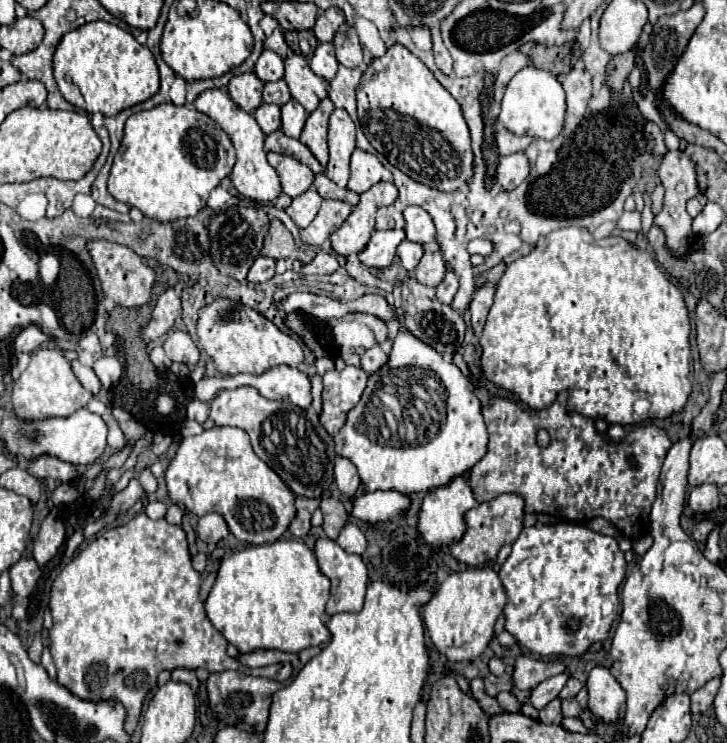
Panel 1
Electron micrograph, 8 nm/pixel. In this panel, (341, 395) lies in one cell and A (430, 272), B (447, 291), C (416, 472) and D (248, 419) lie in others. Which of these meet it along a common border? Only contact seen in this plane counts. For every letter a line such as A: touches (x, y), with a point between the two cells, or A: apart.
A: apart
B: apart
C: touches (354, 405)
D: touches (323, 425)

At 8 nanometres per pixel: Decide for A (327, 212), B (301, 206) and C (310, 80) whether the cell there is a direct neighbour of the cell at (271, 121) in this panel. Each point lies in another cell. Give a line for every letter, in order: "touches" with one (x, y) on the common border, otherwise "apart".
A: apart
B: apart
C: apart

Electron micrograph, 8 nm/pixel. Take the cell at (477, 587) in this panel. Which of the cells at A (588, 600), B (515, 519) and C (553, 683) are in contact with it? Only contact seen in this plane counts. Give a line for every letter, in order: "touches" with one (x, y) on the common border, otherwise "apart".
A: touches (503, 591)
B: touches (479, 566)
C: apart

